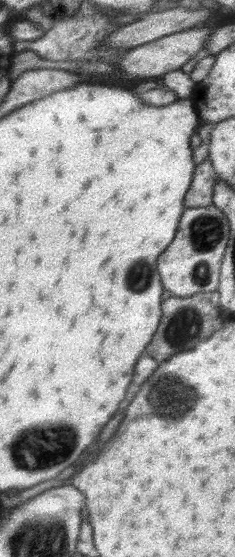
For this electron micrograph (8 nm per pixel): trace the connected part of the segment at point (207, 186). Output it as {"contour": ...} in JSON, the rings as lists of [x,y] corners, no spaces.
{"contour":[[[207,157],[194,171],[190,188],[185,196],[185,208],[208,208],[214,196],[216,171]]]}

